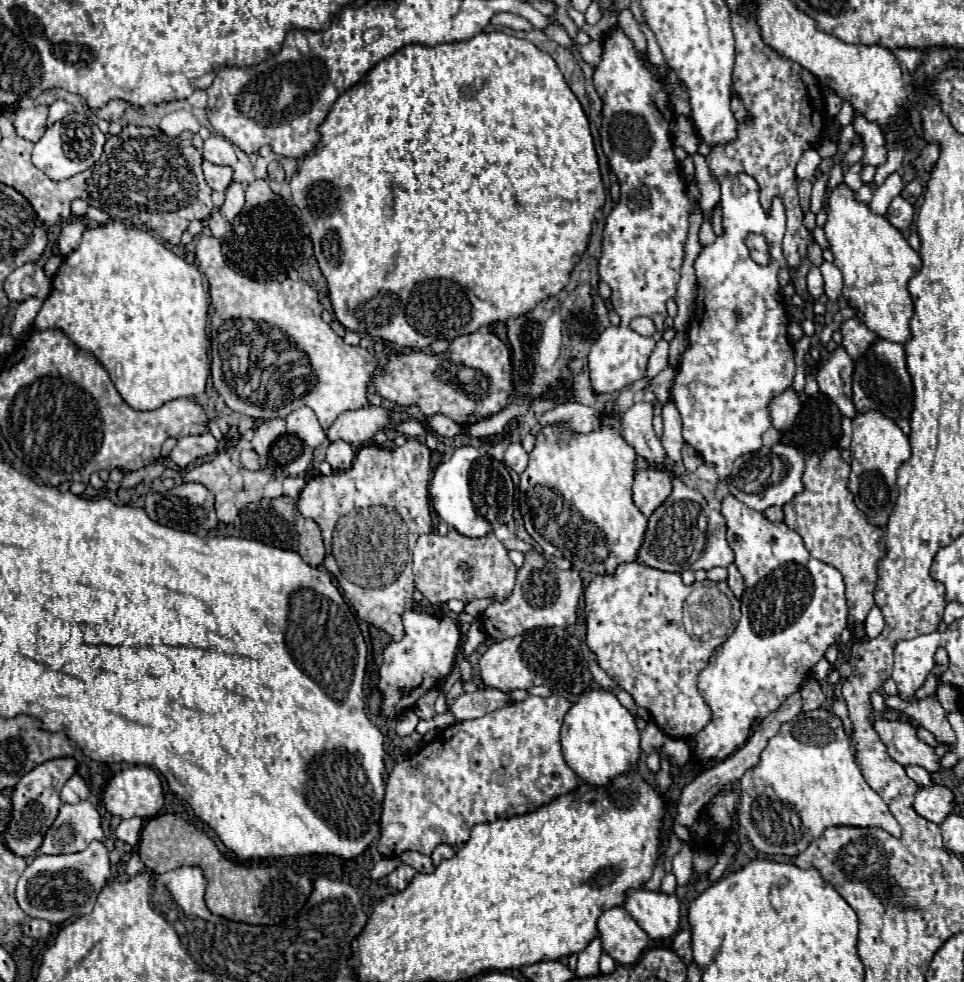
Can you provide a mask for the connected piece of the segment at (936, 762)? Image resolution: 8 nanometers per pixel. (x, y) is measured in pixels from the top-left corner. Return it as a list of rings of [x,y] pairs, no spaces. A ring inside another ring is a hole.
[[[876,719],[874,729],[886,743],[888,753],[894,761],[902,765],[920,765],[930,773],[942,771],[940,757],[934,753],[934,747],[918,739],[918,729],[910,721]]]

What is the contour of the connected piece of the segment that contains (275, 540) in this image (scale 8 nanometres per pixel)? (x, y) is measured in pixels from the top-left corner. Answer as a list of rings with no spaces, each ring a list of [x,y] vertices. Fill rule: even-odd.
[[[282,495],[282,497],[270,499],[270,501],[250,503],[246,509],[240,511],[234,527],[236,527],[238,537],[254,539],[254,541],[260,541],[260,543],[266,543],[272,547],[288,549],[288,551],[298,551],[310,567],[318,567],[324,561],[324,543],[322,543],[320,527],[312,519],[306,519],[300,515],[300,511],[296,507],[296,499],[292,499],[292,497]]]

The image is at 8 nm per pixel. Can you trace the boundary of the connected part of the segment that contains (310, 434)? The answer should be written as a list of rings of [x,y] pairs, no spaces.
[[[300,407],[288,415],[288,433],[296,435],[302,439],[306,447],[320,447],[326,443],[326,433],[318,425],[318,419],[310,407]]]

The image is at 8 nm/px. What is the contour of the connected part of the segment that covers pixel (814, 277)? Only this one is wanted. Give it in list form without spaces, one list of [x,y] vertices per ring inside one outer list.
[[[812,267],[810,273],[808,273],[808,291],[814,299],[818,299],[824,293],[824,281],[822,281],[818,267]]]

